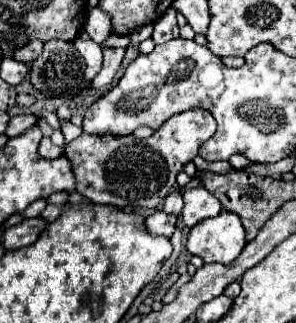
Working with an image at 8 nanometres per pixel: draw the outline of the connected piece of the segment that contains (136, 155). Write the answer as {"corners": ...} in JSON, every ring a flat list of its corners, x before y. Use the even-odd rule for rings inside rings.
{"corners":[[188,109,178,113,148,139,138,139,134,135,86,135,82,133,72,143,64,145,64,157,70,161,74,177,76,177,76,191,90,199,92,203,100,205,114,205,114,207,138,207,138,209,156,209,162,205,170,189,176,185,176,175,182,171,184,163,192,161,204,141,208,141,216,131,216,123,212,115,204,109]]}

